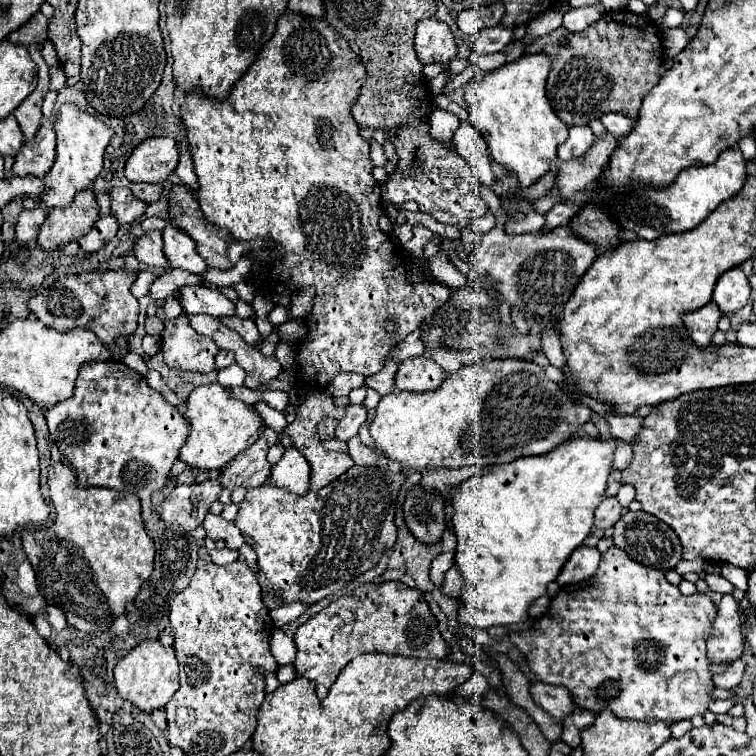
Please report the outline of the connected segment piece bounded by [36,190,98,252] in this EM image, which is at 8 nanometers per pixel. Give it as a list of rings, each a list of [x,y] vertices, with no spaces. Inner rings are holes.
[[[82,190],[76,194],[74,202],[66,208],[50,208],[36,244],[42,250],[60,250],[64,244],[84,236],[92,224],[98,220],[98,204],[92,190]]]

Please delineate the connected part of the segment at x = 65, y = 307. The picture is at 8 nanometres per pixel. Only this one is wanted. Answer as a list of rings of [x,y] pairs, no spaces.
[[[94,270],[82,274],[64,274],[42,286],[38,294],[28,300],[30,312],[50,328],[58,332],[70,332],[74,328],[92,330],[100,342],[112,344],[116,336],[128,336],[138,324],[138,300],[132,296],[130,286],[136,280],[136,272],[122,270]]]

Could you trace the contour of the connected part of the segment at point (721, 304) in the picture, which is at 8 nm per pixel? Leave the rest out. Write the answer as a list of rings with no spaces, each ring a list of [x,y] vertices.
[[[732,268],[724,272],[714,288],[714,302],[722,310],[722,314],[730,314],[740,310],[750,296],[750,284],[746,274],[740,268]]]

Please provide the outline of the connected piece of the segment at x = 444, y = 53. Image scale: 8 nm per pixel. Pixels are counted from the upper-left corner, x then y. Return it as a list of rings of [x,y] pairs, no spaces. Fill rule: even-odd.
[[[426,18],[418,22],[414,48],[424,64],[450,62],[458,52],[452,30],[446,28],[446,24],[442,24],[438,18]]]

